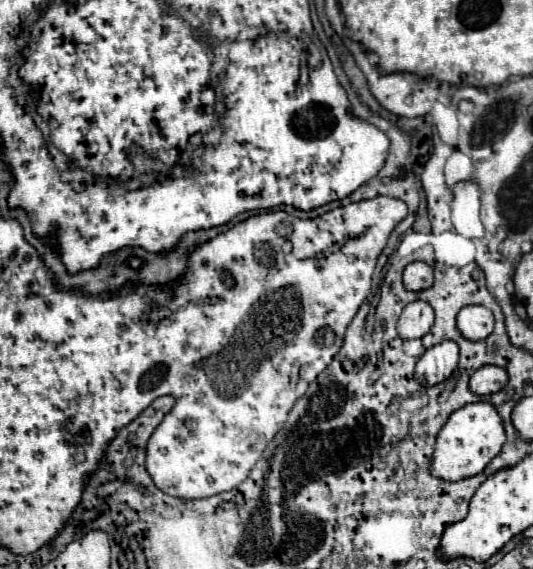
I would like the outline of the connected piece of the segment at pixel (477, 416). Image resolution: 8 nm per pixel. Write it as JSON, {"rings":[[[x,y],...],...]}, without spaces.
{"rings":[[[486,401],[464,405],[462,409],[454,411],[446,425],[440,429],[436,437],[436,449],[432,459],[432,475],[446,479],[446,481],[458,481],[464,477],[472,477],[484,471],[484,467],[494,459],[502,445],[506,443],[506,431],[502,425],[502,417],[494,405]]]}

